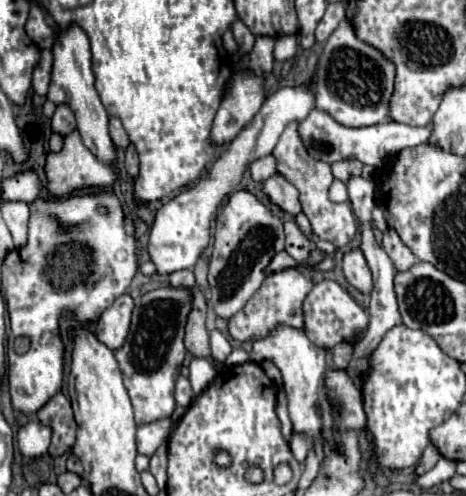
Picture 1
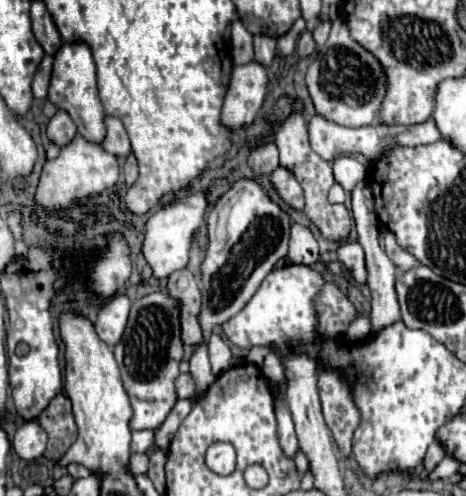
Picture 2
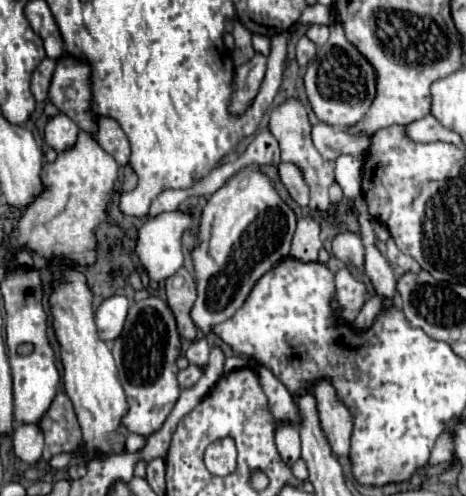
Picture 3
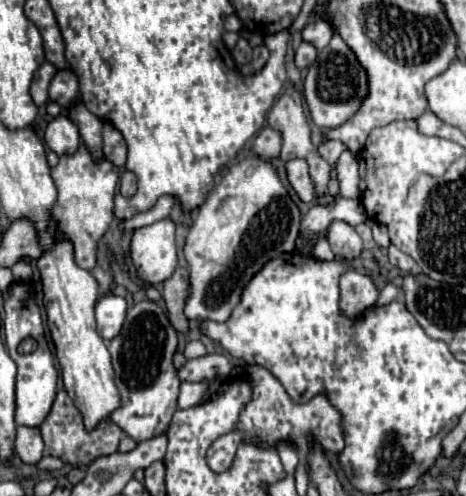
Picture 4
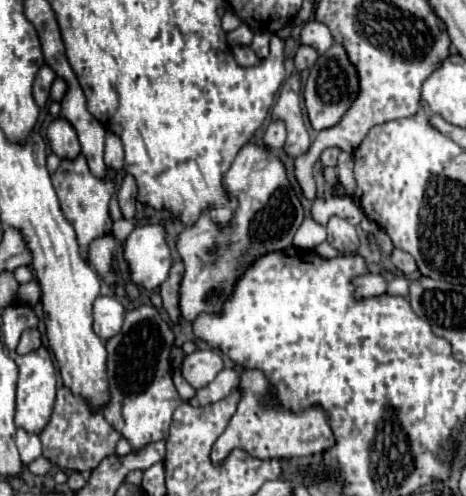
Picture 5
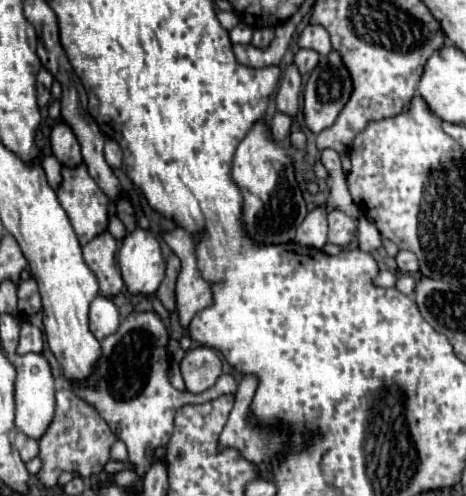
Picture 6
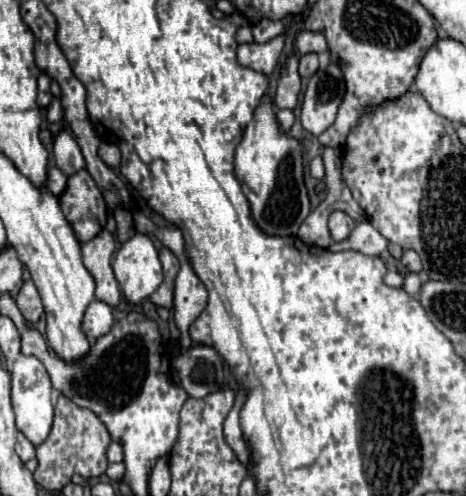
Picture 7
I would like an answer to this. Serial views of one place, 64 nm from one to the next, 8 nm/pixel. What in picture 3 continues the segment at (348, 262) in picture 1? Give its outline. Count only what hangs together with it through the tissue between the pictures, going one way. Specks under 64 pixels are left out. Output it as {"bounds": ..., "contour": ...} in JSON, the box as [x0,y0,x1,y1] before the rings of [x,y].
{"bounds":[332,230,364,268],"contour":[[[340,230],[332,240],[332,254],[344,264],[354,264],[356,268],[364,266],[364,244],[354,232]]]}

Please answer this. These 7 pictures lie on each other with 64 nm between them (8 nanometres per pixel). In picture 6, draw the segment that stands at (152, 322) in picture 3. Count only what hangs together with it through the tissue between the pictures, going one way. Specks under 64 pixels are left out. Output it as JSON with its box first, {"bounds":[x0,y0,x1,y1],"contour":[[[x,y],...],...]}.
{"bounds":[66,312,236,478],"contour":[[[132,312],[128,314],[112,336],[102,342],[102,354],[94,372],[86,380],[66,380],[66,384],[88,402],[108,422],[116,438],[128,448],[128,462],[134,464],[134,472],[142,478],[154,464],[156,448],[166,448],[174,432],[174,416],[178,408],[192,402],[206,402],[222,394],[236,392],[236,380],[232,376],[220,376],[220,380],[204,392],[204,396],[192,396],[180,392],[168,382],[168,332],[156,312]]]}

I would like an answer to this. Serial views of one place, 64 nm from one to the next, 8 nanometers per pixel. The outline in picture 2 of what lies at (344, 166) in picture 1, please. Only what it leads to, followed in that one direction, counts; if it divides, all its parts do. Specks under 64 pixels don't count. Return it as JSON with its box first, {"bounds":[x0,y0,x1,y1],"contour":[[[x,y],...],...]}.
{"bounds":[334,156,364,194],"contour":[[[342,156],[334,162],[334,178],[350,194],[354,190],[354,186],[360,180],[364,180],[364,166],[356,158]]]}

